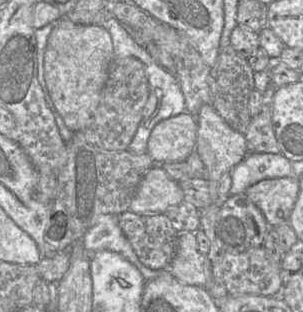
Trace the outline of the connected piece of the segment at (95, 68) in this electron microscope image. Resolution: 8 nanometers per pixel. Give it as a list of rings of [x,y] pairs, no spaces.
[[[66,17],[56,22],[45,51],[44,76],[56,110],[73,133],[92,123],[113,58],[112,38],[105,27],[76,24]]]

